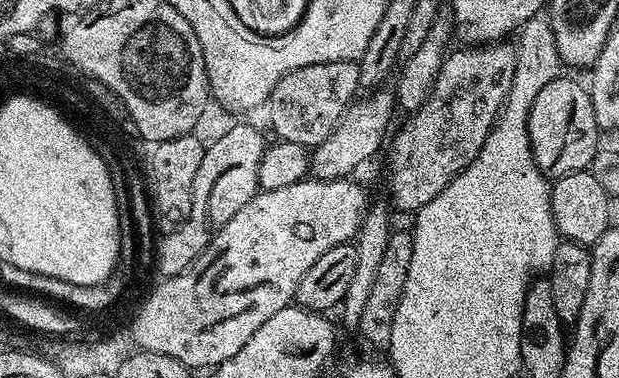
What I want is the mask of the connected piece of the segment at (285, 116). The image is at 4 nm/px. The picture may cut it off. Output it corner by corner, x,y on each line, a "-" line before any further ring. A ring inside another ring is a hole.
327,61
319,65
307,65
303,69
295,69
287,73
271,89
267,100
269,107
269,123
277,134
278,140
314,149
337,127
351,103
358,98
361,91
359,81
360,62

